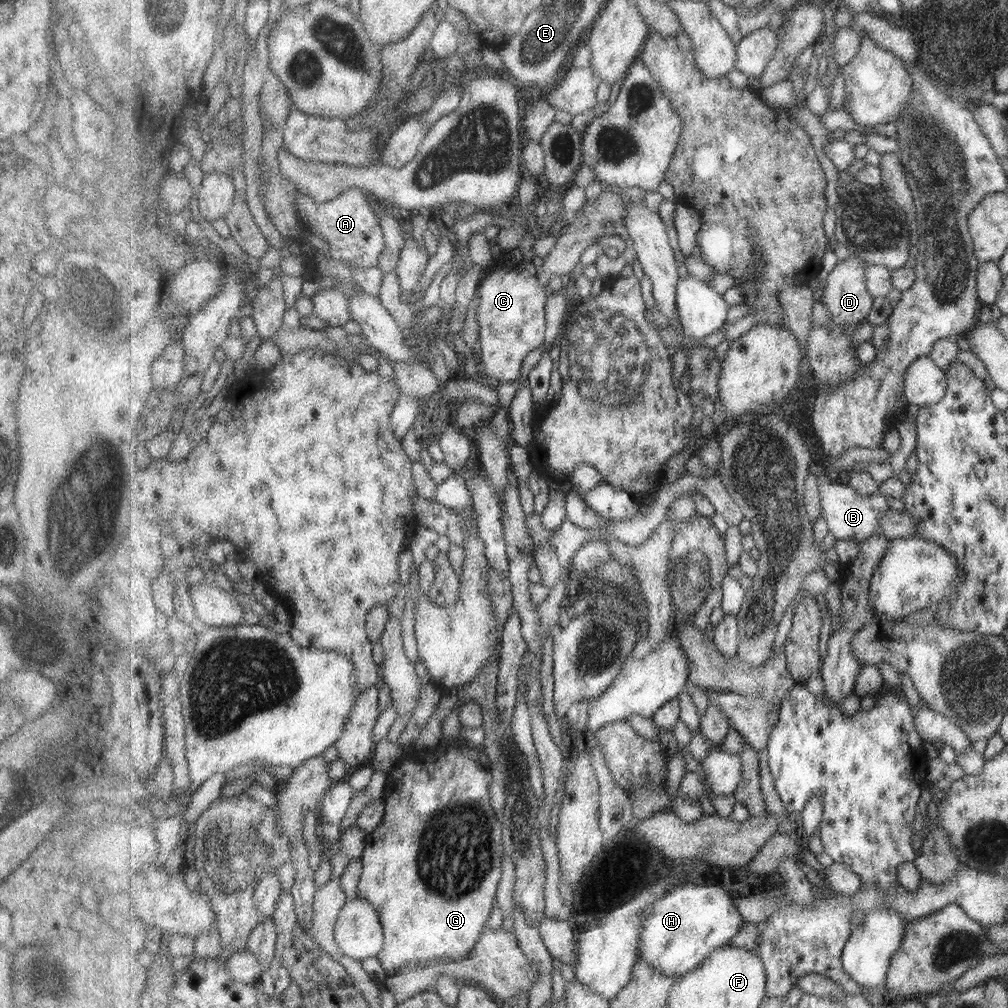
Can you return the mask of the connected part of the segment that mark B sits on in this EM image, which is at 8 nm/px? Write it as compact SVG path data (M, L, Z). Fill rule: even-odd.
M815 474L820 480L820 492L822 503L822 515L827 522L828 531L832 533L835 540L865 541L876 535L882 535L881 518L891 511L889 498L883 492L877 492L874 496L862 496L852 488L850 484L835 484L826 474Z

